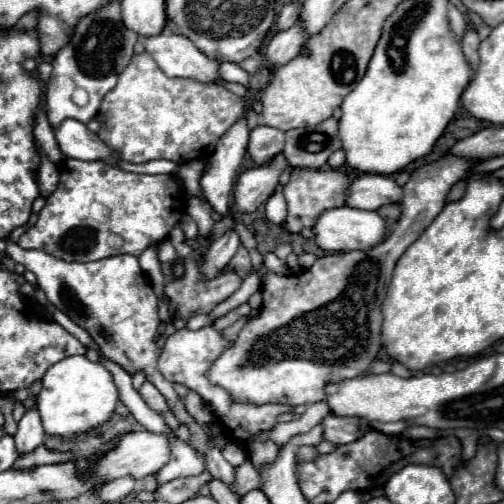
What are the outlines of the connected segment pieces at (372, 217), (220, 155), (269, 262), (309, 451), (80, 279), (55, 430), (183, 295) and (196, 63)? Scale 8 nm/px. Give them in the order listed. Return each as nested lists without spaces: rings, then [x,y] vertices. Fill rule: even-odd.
[[[337,207],[325,211],[315,227],[315,243],[325,249],[325,251],[335,251],[335,253],[345,253],[345,251],[369,251],[369,247],[375,247],[385,241],[389,231],[389,223],[377,213],[377,211],[361,211],[353,207]]]
[[[245,115],[219,139],[215,153],[209,157],[209,165],[201,173],[199,185],[203,189],[203,195],[207,203],[221,215],[231,217],[229,209],[229,197],[233,189],[233,181],[239,173],[243,155],[247,151],[249,129]]]
[[[273,253],[265,255],[265,267],[269,267],[269,271],[273,271],[275,275],[289,275],[285,273],[285,265],[281,259],[277,259]]]
[[[301,445],[301,447],[297,449],[297,463],[313,461],[313,459],[317,459],[317,455],[319,455],[319,451],[317,451],[315,445]]]
[[[7,239],[5,255],[9,255],[15,263],[23,263],[25,269],[33,271],[37,277],[39,287],[47,295],[47,303],[51,303],[55,309],[63,311],[69,319],[73,319],[79,327],[83,327],[91,339],[99,347],[99,355],[103,359],[109,359],[123,367],[129,375],[135,375],[137,371],[143,371],[147,381],[153,383],[161,395],[167,399],[171,413],[177,417],[181,425],[185,425],[191,433],[189,445],[203,453],[207,471],[223,481],[231,491],[235,491],[235,467],[229,465],[215,445],[211,445],[205,429],[201,423],[197,423],[185,409],[185,403],[175,393],[173,385],[157,371],[157,359],[159,359],[159,347],[155,343],[157,329],[161,325],[161,319],[157,315],[157,297],[147,283],[137,257],[133,255],[115,255],[105,257],[93,263],[65,263],[63,259],[57,259],[45,251],[27,251],[21,249],[17,243]]]
[[[71,355],[51,365],[43,377],[41,393],[37,395],[37,409],[41,413],[43,429],[57,437],[77,437],[91,429],[101,427],[115,411],[117,387],[113,375],[105,369],[101,361],[89,361],[87,355]]]
[[[173,227],[173,231],[169,233],[169,241],[173,243],[177,255],[183,259],[185,263],[185,275],[181,279],[173,279],[165,285],[165,295],[169,297],[169,313],[173,317],[179,317],[179,319],[189,319],[193,313],[209,313],[215,305],[219,305],[221,301],[229,299],[239,287],[241,287],[241,277],[237,273],[221,273],[221,275],[215,275],[213,279],[201,279],[201,273],[197,271],[197,261],[195,261],[195,251],[185,245],[185,235],[181,231],[181,227]]]
[[[163,31],[159,35],[143,37],[143,45],[169,77],[187,77],[203,83],[215,83],[219,79],[219,63],[201,53],[185,35]]]

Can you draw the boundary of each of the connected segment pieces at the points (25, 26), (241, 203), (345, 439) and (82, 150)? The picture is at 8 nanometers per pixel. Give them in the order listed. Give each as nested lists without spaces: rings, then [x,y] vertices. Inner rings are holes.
[[[31,11],[31,13],[27,13],[27,15],[23,15],[19,21],[17,21],[17,25],[15,25],[15,29],[23,29],[23,31],[29,31],[29,29],[35,29],[37,27],[37,11]]]
[[[279,153],[269,163],[243,171],[235,187],[237,209],[253,213],[261,203],[265,203],[273,195],[275,187],[279,185],[279,175],[285,169],[289,169],[289,163],[285,163],[285,155]]]
[[[327,415],[323,421],[323,439],[331,441],[335,445],[345,445],[361,439],[367,431],[371,431],[371,423],[361,417],[339,417],[339,415]]]
[[[77,119],[63,121],[61,127],[57,127],[55,131],[55,139],[65,157],[73,157],[81,161],[101,161],[111,167],[117,167],[121,161],[115,149],[105,145],[97,137],[97,133],[89,131],[87,125]]]

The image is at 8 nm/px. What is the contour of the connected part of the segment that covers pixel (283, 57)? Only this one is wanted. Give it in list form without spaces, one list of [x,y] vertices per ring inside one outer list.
[[[297,19],[293,27],[275,33],[267,49],[263,51],[263,57],[271,63],[271,67],[281,67],[283,63],[289,63],[295,55],[299,55],[305,39],[307,39],[307,31],[303,29],[301,19]]]

